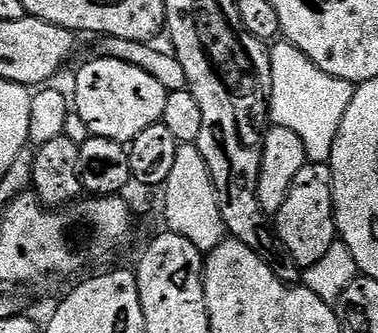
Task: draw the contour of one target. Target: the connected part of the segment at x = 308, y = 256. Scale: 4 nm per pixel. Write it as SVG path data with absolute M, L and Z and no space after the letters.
M306 162L301 172L297 172L293 184L289 184L289 196L285 196L285 204L281 204L273 216L275 233L300 268L317 264L317 260L321 260L326 250L337 241L332 184L333 176L328 163Z

